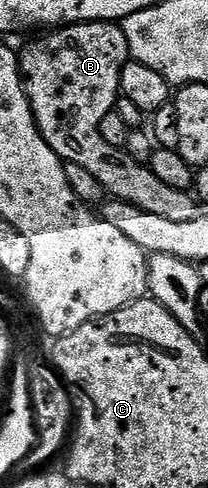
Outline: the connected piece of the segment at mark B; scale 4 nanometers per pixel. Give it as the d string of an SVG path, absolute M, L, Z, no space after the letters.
M81 21L77 25L65 25L44 32L40 41L27 45L18 54L19 76L23 81L23 91L31 106L31 114L35 117L35 126L43 136L45 143L58 155L60 162L72 161L79 169L84 169L101 188L108 198L124 201L126 205L140 209L149 215L155 215L169 221L186 221L187 193L182 189L174 189L155 178L150 168L132 163L116 146L105 143L93 131L93 119L98 119L104 113L114 110L115 100L120 96L119 49L123 45L123 35L120 26L106 21Z

